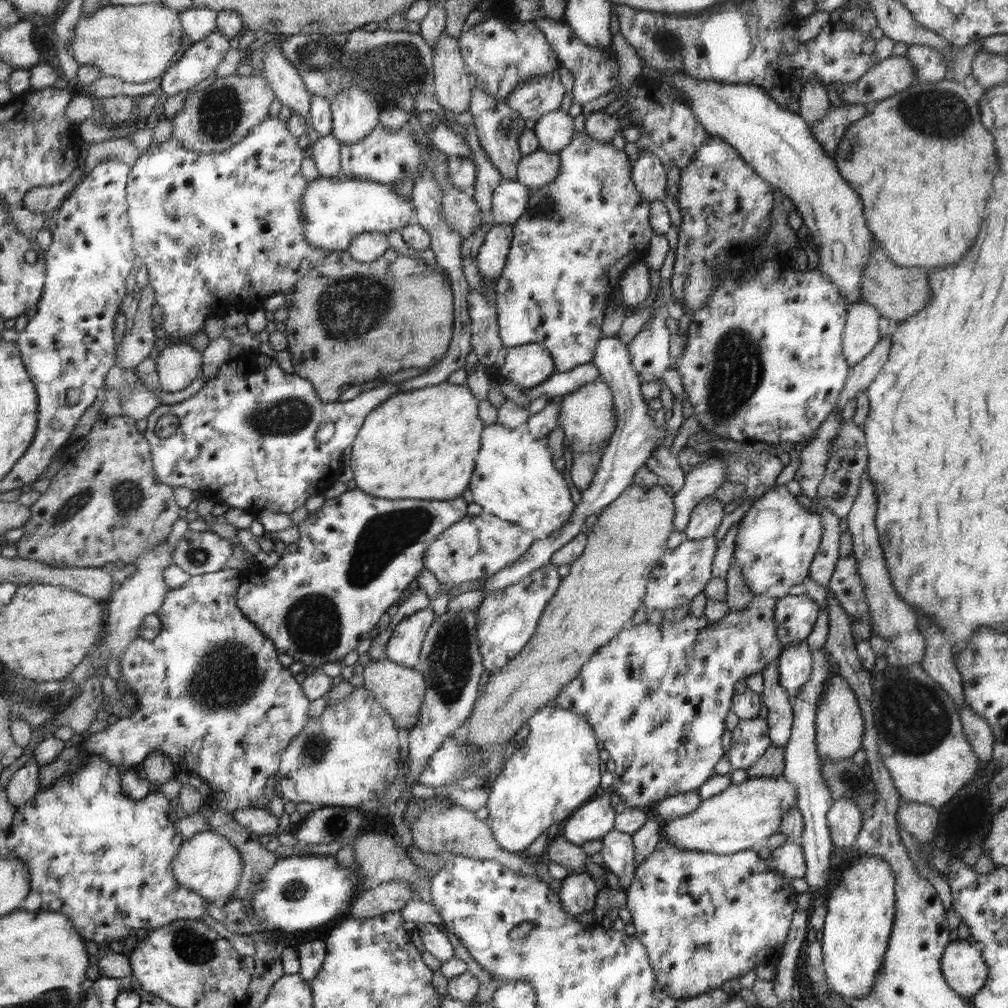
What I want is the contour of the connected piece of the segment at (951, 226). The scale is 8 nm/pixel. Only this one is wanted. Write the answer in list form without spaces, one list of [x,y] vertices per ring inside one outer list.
[[[948,79],[932,83],[914,82],[894,96],[886,100],[876,101],[876,106],[872,108],[872,112],[868,112],[864,118],[857,120],[856,123],[850,124],[845,135],[842,136],[841,144],[834,152],[833,158],[837,161],[841,175],[861,195],[861,199],[864,201],[865,220],[873,232],[873,238],[894,263],[904,268],[946,267],[962,260],[962,256],[966,256],[966,252],[970,252],[970,248],[974,246],[974,240],[978,238],[978,232],[980,232],[980,222],[986,218],[986,200],[990,198],[992,180],[998,174],[998,156],[996,156],[996,148],[994,148],[994,136],[990,136],[990,132],[980,122],[978,102],[970,97],[968,89],[964,87],[963,83]]]

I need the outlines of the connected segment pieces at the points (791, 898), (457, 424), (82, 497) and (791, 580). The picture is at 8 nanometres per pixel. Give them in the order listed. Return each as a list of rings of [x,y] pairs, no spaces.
[[[664,837],[657,850],[635,868],[632,886],[625,891],[628,893],[626,908],[635,928],[633,936],[648,950],[658,986],[666,995],[678,1000],[694,1000],[698,995],[720,989],[728,980],[739,980],[770,960],[776,963],[788,942],[798,896],[790,880],[772,872],[766,860],[758,858],[756,850],[724,856],[686,851],[673,848]]]
[[[446,381],[392,396],[385,402],[365,420],[352,447],[351,468],[357,487],[370,496],[388,500],[452,500],[462,496],[468,488],[474,458],[480,451],[480,434],[484,434],[482,428],[485,428],[478,418],[478,400],[468,386]]]
[[[124,414],[110,417],[105,415],[100,416],[98,422],[94,423],[94,426],[84,438],[75,440],[63,449],[60,457],[62,462],[58,472],[53,476],[46,492],[40,495],[40,498],[34,502],[34,505],[31,507],[32,515],[29,518],[29,522],[24,523],[22,526],[24,535],[15,542],[17,556],[41,562],[54,568],[62,568],[63,566],[100,568],[104,566],[106,562],[116,562],[116,560],[122,560],[122,562],[125,562],[126,564],[132,564],[138,559],[138,556],[145,554],[146,551],[150,550],[150,547],[154,547],[156,543],[164,542],[162,538],[166,538],[166,536],[170,534],[172,524],[174,524],[174,520],[178,518],[178,510],[180,510],[180,508],[176,506],[176,502],[174,502],[175,498],[172,498],[172,487],[156,480],[156,473],[154,472],[154,468],[152,468],[152,456],[150,456],[151,450],[152,445],[146,442],[144,434],[136,428],[136,422],[134,422],[132,416],[126,416]]]
[[[782,484],[778,488],[770,489],[756,500],[738,523],[732,561],[738,563],[752,596],[758,595],[778,600],[788,595],[792,588],[802,584],[802,580],[808,576],[808,568],[813,564],[812,560],[816,558],[821,548],[825,529],[820,515],[812,516],[812,510],[808,512],[795,500],[789,486]]]

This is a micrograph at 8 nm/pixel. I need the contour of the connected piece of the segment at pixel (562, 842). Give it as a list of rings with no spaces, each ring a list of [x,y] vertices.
[[[562,830],[554,840],[549,840],[544,851],[549,861],[557,862],[568,870],[569,874],[580,874],[586,872],[585,851],[581,846],[577,846],[565,840],[562,836]]]

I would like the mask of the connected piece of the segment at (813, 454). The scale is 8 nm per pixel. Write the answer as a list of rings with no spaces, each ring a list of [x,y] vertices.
[[[834,410],[826,422],[817,428],[817,435],[809,445],[800,450],[800,467],[796,470],[794,481],[799,482],[802,492],[811,500],[815,498],[821,480],[826,472],[828,446],[832,438],[840,431],[842,415]]]

